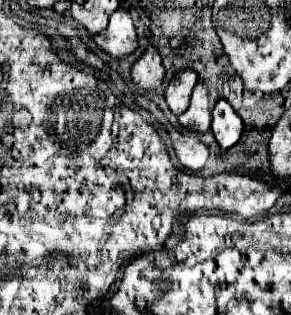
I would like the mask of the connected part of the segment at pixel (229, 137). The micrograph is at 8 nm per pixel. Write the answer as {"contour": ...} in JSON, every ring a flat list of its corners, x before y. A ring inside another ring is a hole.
{"contour":[[220,99,212,111,212,133,222,149,236,145,242,135,242,119,226,99]]}

